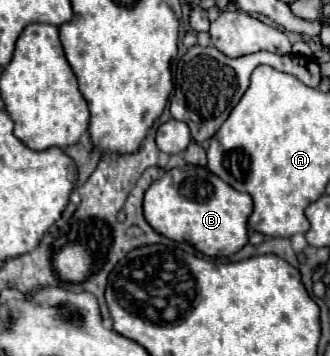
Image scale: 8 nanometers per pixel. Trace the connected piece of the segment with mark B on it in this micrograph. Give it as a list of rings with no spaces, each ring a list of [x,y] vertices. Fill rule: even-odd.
[[[185,166],[185,168],[169,170],[161,180],[155,180],[149,186],[149,190],[145,192],[143,210],[145,210],[145,220],[159,234],[163,234],[175,242],[187,240],[205,256],[233,256],[249,240],[247,222],[249,222],[249,216],[253,212],[253,200],[247,192],[237,192],[235,188],[225,184],[219,176],[211,174],[207,168]]]

